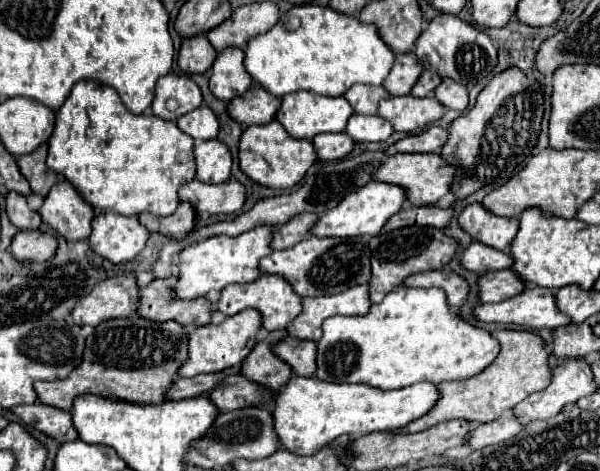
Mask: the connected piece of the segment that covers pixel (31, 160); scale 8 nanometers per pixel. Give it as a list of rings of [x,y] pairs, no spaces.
[[[47,144],[39,146],[31,154],[23,154],[23,156],[17,158],[17,166],[19,166],[21,174],[27,178],[33,194],[39,194],[43,198],[61,180],[59,174],[51,172],[45,166],[45,158],[47,158]]]

